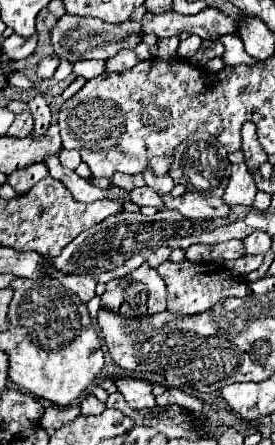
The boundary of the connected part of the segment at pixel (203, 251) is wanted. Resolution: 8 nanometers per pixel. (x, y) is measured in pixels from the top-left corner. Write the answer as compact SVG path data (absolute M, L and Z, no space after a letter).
M205 244L191 245L185 250L186 259L194 263L207 262L210 260L211 247Z

